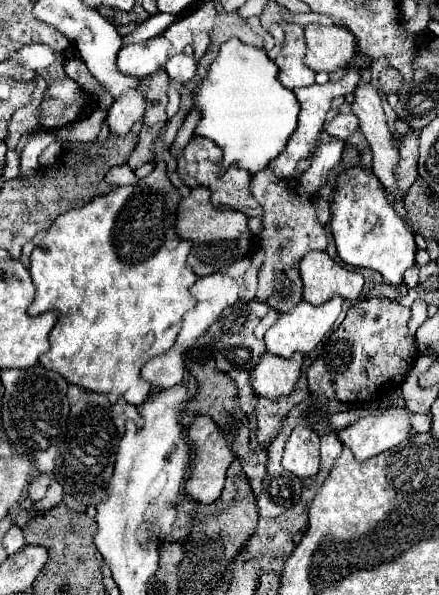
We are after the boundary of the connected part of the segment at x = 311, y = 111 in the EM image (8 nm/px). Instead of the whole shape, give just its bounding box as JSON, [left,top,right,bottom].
[268,68,361,179]

